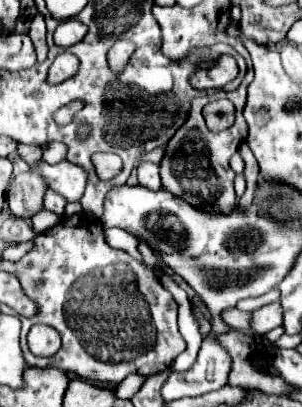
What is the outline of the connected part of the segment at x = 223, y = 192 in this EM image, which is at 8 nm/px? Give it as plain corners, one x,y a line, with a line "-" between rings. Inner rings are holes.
251,66
247,68
247,72
241,86
233,92
221,92
215,98
229,98
235,104
235,124
231,128
225,130
225,134
213,134
207,130
201,110
203,106
211,100
211,98
195,98
193,100
193,108
191,114
187,118
187,122
175,132
175,136
167,142
167,152
161,160
161,182
163,188
171,190
173,194
189,200
193,206
201,206
201,200
205,200
207,196
215,196
217,198
217,208
229,212
233,208
235,202
235,190
233,190
233,178
235,172
229,166
229,158
239,150
241,142
247,136
247,122
241,116
241,110
245,106
245,88
251,82
-
187,152
197,152
197,158
189,158
-
201,194
201,200
195,200
193,196

